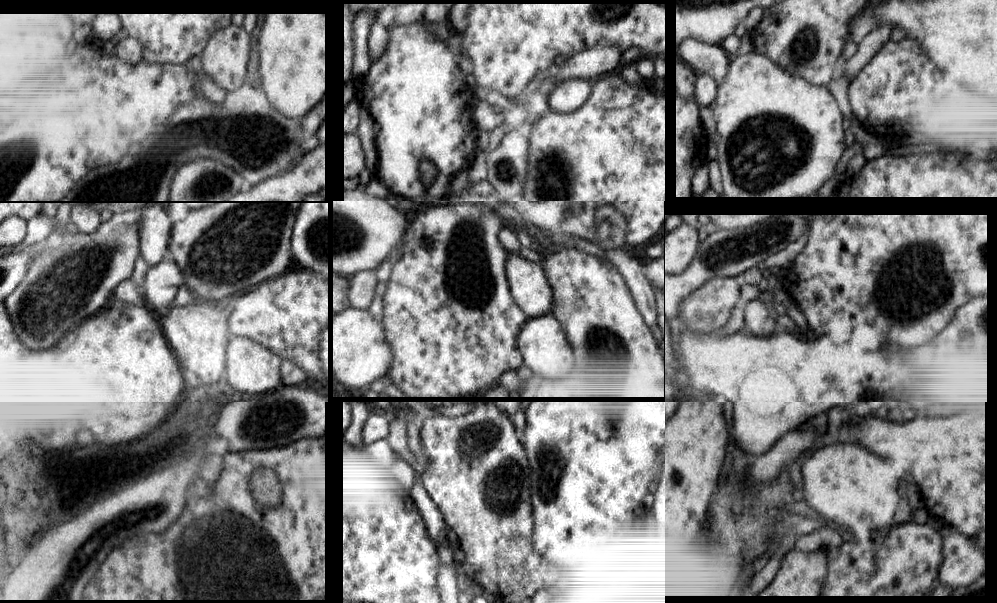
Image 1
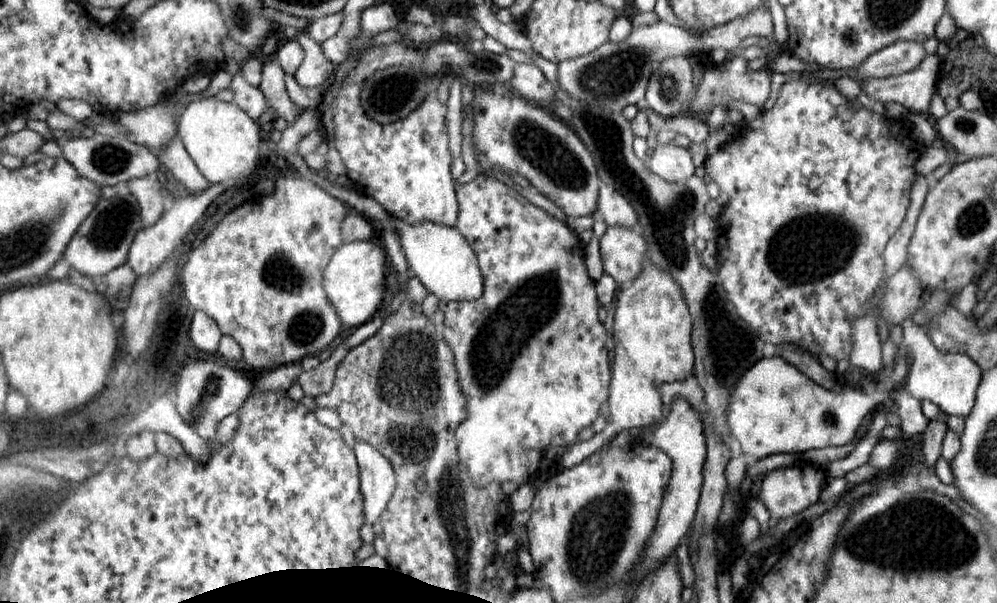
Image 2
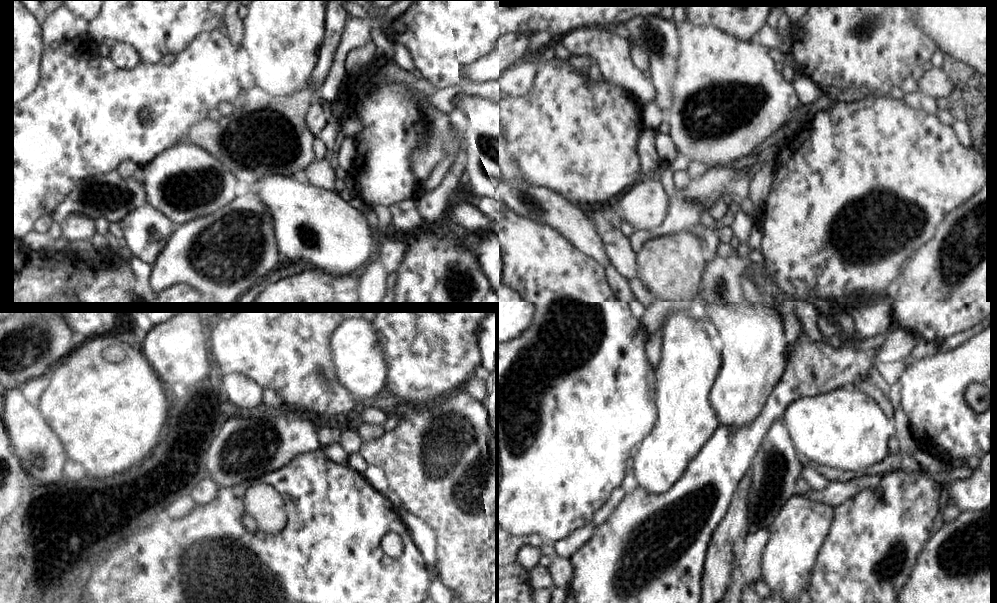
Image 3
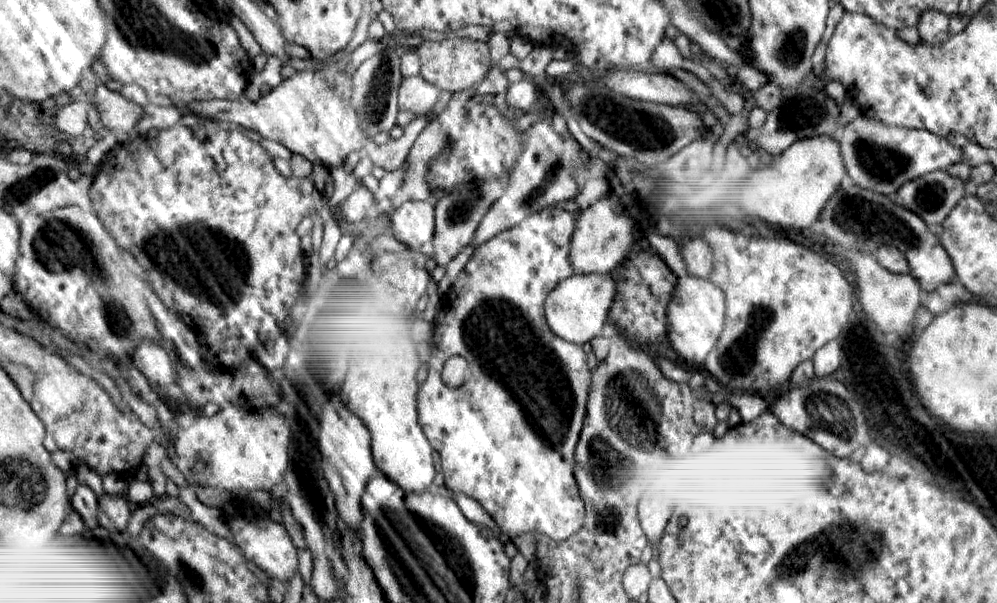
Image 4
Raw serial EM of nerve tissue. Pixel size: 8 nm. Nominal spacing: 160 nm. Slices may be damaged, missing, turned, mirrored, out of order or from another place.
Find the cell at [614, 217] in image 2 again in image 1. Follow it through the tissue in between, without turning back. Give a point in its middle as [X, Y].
[677, 251]

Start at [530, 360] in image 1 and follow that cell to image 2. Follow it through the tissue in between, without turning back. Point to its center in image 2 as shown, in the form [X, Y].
[445, 264]

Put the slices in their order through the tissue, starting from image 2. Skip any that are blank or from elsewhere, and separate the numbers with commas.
2, 4, 3, 1

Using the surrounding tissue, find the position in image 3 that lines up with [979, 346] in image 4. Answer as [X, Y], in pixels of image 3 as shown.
[91, 394]

